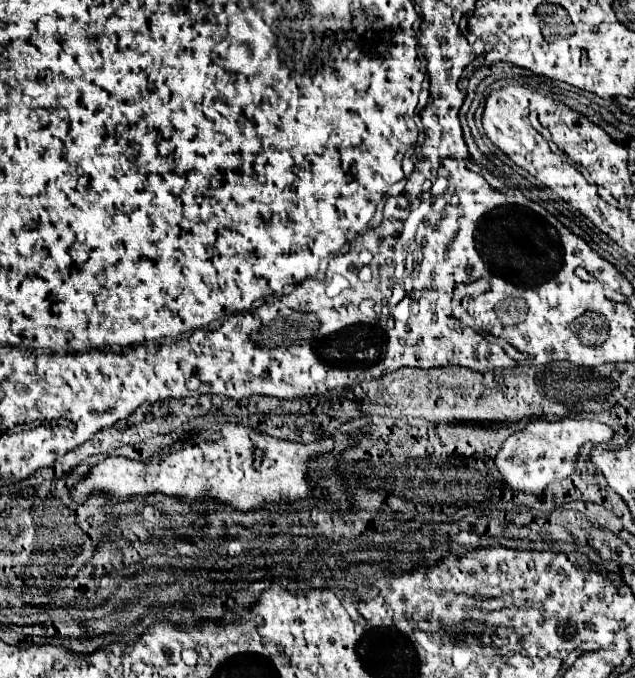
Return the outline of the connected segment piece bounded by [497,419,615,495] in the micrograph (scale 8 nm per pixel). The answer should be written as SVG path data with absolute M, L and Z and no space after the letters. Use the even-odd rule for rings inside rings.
M563 419L563 421L533 421L523 431L511 435L499 455L497 455L497 469L501 471L503 483L513 487L515 491L527 491L541 495L547 483L561 481L575 471L577 457L581 447L587 441L593 443L607 443L611 441L615 431L599 421L577 421L577 419Z

